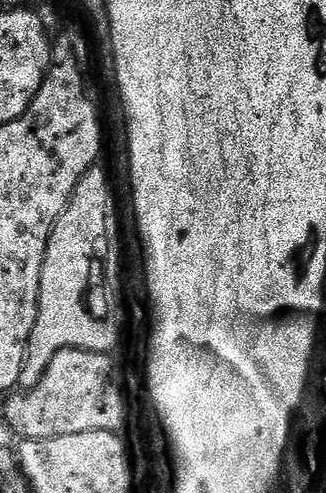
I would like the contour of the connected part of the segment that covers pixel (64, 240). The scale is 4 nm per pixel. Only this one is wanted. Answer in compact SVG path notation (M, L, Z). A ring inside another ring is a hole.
M102 167L89 169L80 179L80 183L76 183L70 202L66 205L58 222L54 224L54 230L48 239L48 251L44 255L44 267L40 271L40 299L36 327L28 343L26 362L22 371L23 382L37 381L42 376L46 364L55 354L64 349L70 349L70 343L82 343L80 331L82 331L82 317L86 311L84 311L84 305L80 303L80 297L86 287L88 275L102 275L102 257L106 257L106 237L102 237L102 233L106 233L106 209L116 209L116 199L110 194L110 181L106 178Z

